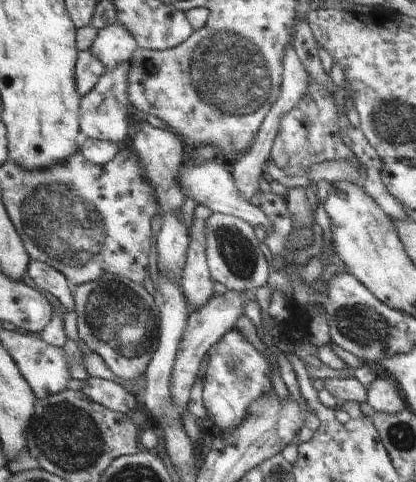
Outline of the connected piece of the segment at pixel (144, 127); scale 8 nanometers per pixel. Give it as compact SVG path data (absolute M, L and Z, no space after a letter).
M136 122L134 126L134 150L142 162L144 174L148 182L154 182L160 202L164 206L164 212L172 212L172 210L182 210L184 202L188 198L184 198L182 190L176 184L176 176L178 176L178 168L182 166L182 154L186 150L186 146L180 142L180 138L176 138L170 130L166 128L154 128L150 122Z

